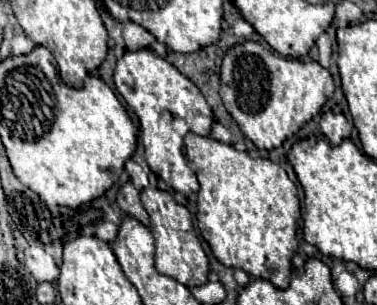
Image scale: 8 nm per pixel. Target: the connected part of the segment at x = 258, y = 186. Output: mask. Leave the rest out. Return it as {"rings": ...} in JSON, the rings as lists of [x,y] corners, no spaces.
{"rings":[[[188,133],[184,137],[184,149],[190,167],[194,169],[200,191],[198,191],[198,229],[204,241],[210,245],[212,255],[226,267],[242,269],[250,277],[266,279],[276,289],[286,289],[290,283],[292,273],[292,255],[298,249],[296,241],[296,223],[300,219],[300,201],[296,185],[288,179],[286,171],[268,161],[268,159],[254,159],[244,151],[234,149],[232,145],[224,145],[210,137],[200,137],[196,133]]]}

